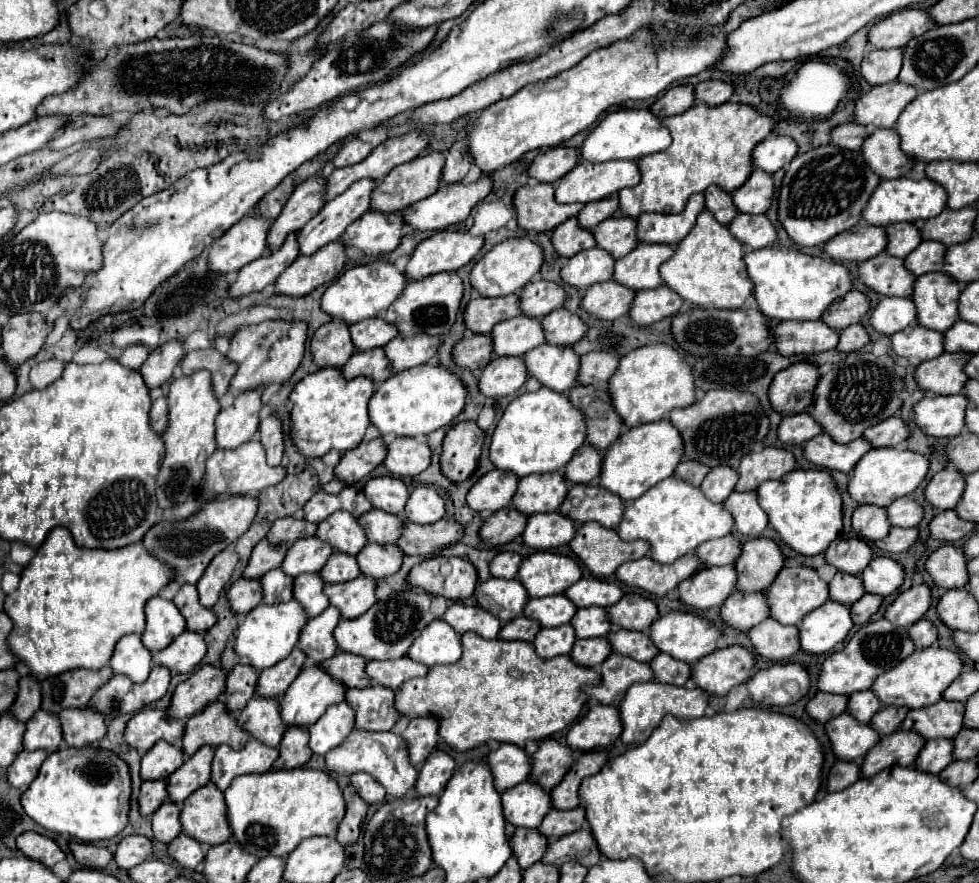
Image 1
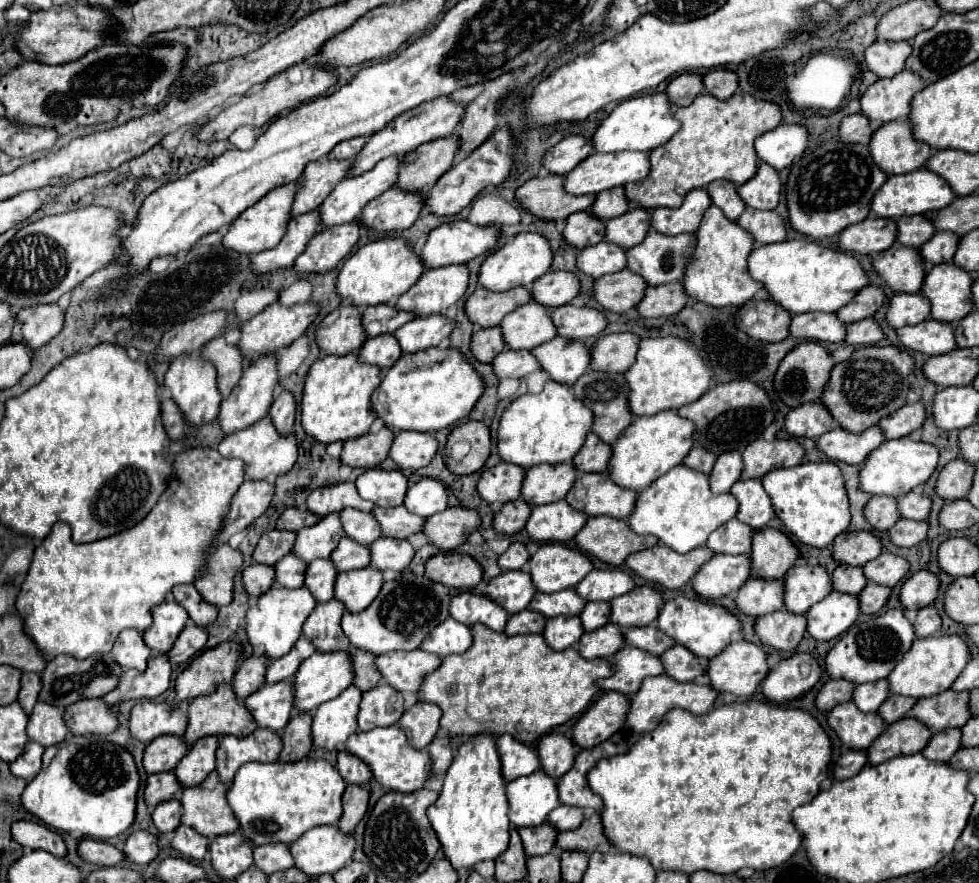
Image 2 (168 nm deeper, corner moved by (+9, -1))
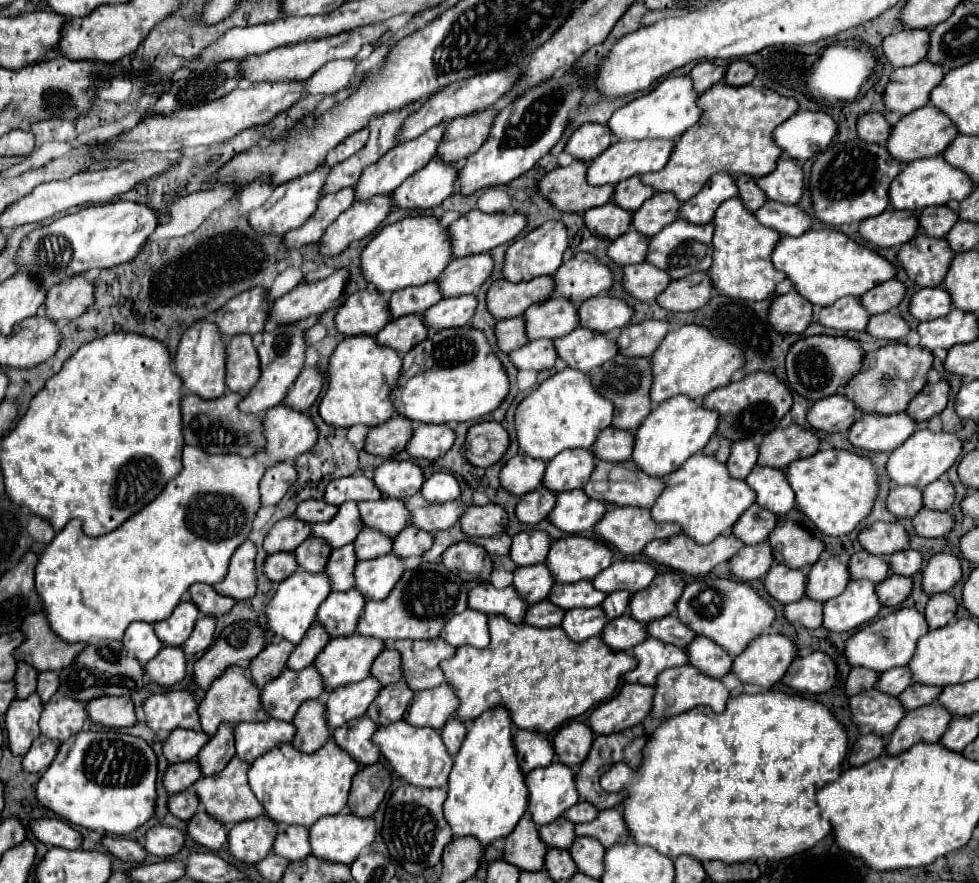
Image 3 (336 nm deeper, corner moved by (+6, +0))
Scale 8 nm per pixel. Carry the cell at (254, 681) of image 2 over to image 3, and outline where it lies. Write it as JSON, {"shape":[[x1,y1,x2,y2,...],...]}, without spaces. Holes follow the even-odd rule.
{"shape":[[278,641,278,643,270,643,266,645,252,661,250,661,250,677,254,681,256,687,264,687,266,683,270,683,272,679,276,679,276,675,282,673,288,655,292,653,294,645,288,641]]}

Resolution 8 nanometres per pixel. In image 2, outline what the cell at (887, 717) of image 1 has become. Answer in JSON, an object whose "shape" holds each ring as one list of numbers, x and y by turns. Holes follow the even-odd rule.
{"shape":[[891,694,879,708,879,714,883,716,883,720,887,724,891,722,897,722,901,718,905,718,909,714,909,710,913,708,917,700,913,700,911,696,897,696,897,694]]}

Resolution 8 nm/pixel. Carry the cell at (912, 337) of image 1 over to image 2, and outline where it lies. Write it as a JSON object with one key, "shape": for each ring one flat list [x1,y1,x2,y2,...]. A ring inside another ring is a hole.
{"shape":[[923,320,917,326,903,326,897,330,897,336,905,348,935,356,947,354,957,348,953,336,955,324,941,324,939,320]]}

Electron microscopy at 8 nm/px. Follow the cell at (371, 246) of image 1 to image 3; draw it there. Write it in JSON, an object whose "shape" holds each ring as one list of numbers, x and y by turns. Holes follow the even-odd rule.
{"shape":[[432,159,424,169,410,175,390,193,392,203,402,211,436,207,454,191,456,175,458,171,454,167]]}

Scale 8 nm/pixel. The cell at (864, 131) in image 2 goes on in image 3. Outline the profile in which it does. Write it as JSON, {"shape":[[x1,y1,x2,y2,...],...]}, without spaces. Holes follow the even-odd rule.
{"shape":[[864,113,856,123,858,137,866,143,886,143,890,135,890,125,882,113]]}

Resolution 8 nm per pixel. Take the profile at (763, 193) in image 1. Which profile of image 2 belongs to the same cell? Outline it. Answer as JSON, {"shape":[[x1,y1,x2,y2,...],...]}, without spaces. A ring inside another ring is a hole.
{"shape":[[761,162,757,174,739,186,739,196,745,200,749,208,755,210,773,210,781,198,781,178,779,172]]}

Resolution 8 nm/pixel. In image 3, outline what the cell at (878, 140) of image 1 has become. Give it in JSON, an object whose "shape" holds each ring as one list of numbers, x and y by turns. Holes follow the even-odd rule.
{"shape":[[928,103,926,107,904,115,892,127,892,133,886,141,886,149,900,163,912,163,912,161,924,159,924,157,938,157,944,151,944,147,948,147,948,143,956,137,956,133,958,131,956,131,956,127,952,127,952,123,948,123,948,117,940,115,940,111,932,109,932,103]]}

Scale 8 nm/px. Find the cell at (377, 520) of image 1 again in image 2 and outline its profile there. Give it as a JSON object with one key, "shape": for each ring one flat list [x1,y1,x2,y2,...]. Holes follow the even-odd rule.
{"shape":[[405,506,375,508,373,516,381,524,383,536,391,536,391,538,409,538,411,534,423,532,425,526,425,518,411,514]]}

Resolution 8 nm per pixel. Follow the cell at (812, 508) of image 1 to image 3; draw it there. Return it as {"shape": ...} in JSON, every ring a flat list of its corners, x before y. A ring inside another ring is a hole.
{"shape":[[828,449,788,465,786,481,796,493,796,509,804,513,822,535,848,535,872,509,876,499,876,469,856,453]]}

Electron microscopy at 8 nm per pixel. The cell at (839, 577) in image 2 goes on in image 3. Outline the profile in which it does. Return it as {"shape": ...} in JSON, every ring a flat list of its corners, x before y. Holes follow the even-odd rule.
{"shape":[[858,551,848,561,848,571,854,581,866,579,872,583,880,583,888,577,888,561,886,557,868,555,866,551]]}

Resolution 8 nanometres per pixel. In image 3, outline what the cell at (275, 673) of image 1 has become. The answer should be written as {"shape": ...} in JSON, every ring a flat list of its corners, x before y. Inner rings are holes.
{"shape":[[314,623,314,625,310,627,310,631,304,635,304,639,294,647,292,655,288,657,286,667,288,667,288,669,294,669,294,671,300,671,300,669,312,665,314,659,316,659,316,655,322,651,322,647,324,647,328,641,330,641,330,637,328,637,328,633,322,629,322,625,320,625,320,623]]}

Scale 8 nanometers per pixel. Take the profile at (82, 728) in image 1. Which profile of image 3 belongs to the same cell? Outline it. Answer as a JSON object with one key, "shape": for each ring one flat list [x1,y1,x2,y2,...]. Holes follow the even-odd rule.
{"shape":[[96,697,86,705,88,723,104,727,130,727,136,723,136,713,130,697]]}

